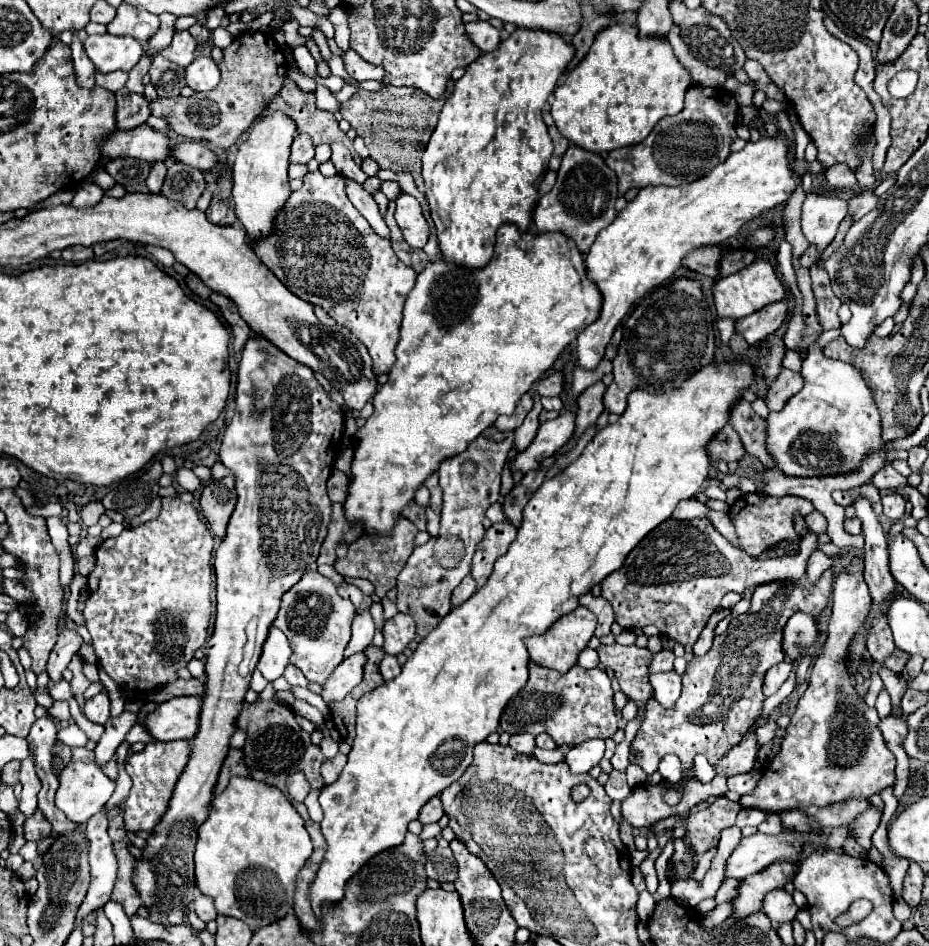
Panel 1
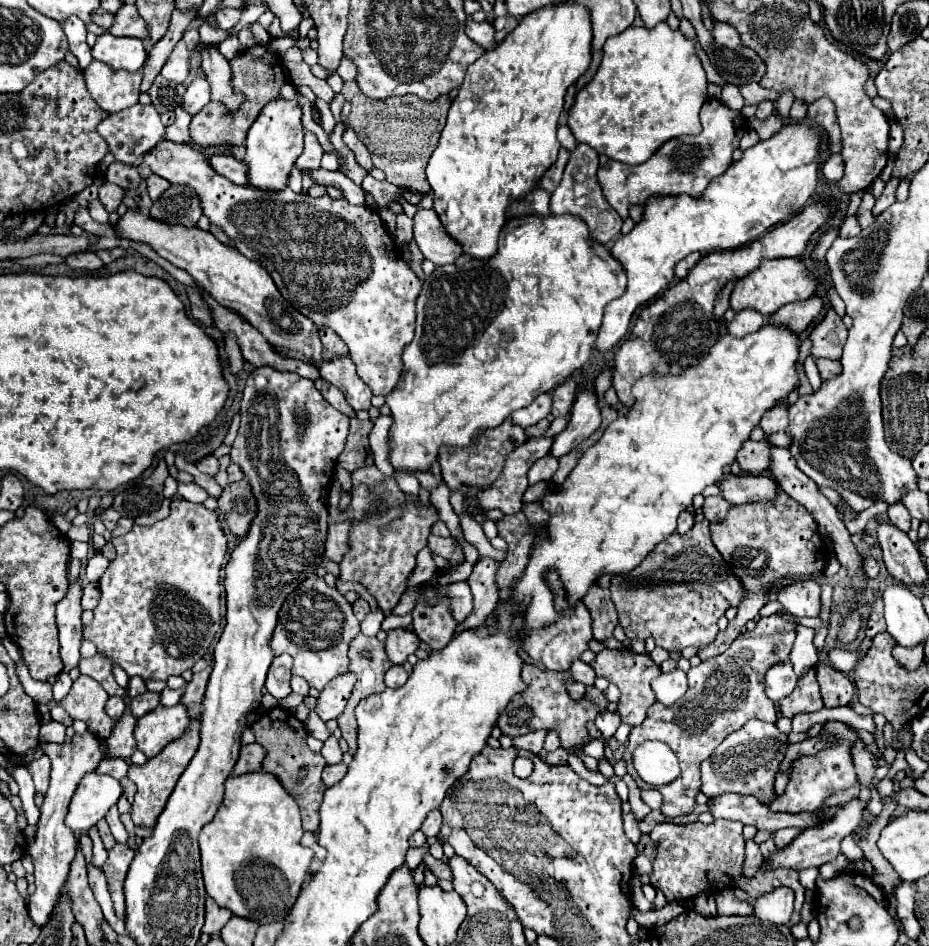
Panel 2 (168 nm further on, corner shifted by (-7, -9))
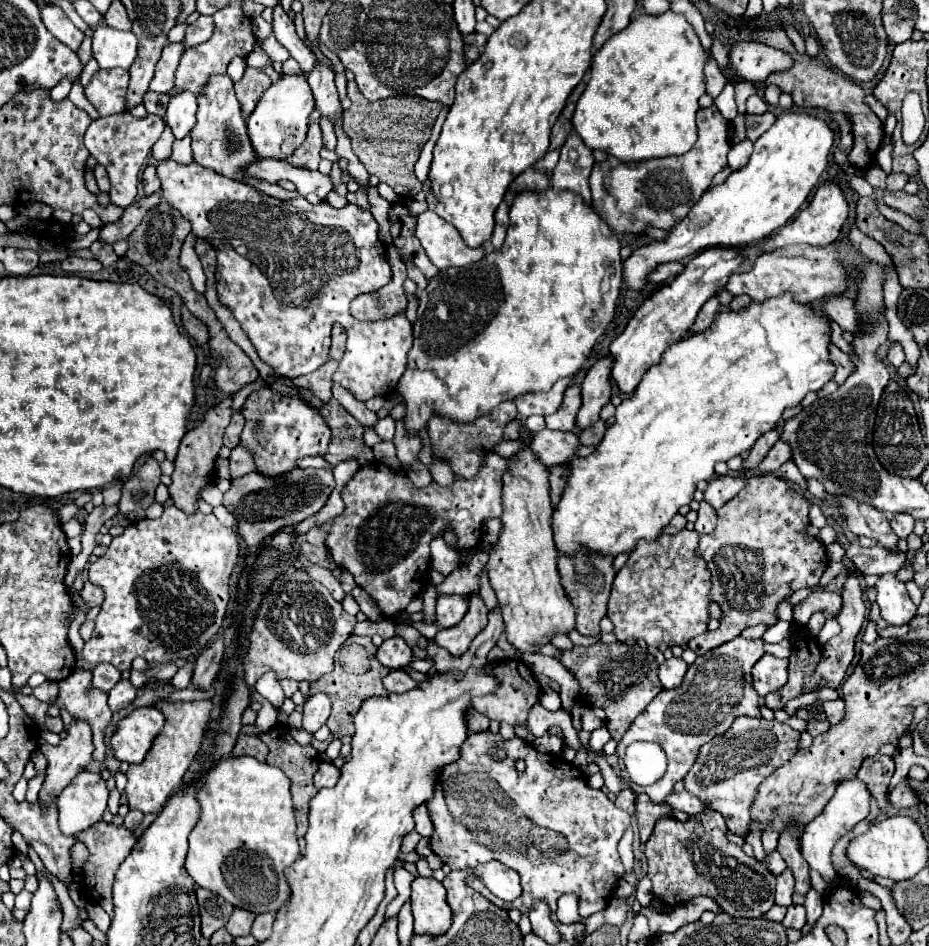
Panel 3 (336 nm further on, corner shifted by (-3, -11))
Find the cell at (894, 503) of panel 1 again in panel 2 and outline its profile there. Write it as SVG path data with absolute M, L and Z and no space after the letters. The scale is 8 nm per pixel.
M896 502L896 504L892 504L888 508L888 518L902 532L908 532L910 530L910 520L912 518L910 518L910 514L908 514L908 510L906 510L906 506L902 502Z

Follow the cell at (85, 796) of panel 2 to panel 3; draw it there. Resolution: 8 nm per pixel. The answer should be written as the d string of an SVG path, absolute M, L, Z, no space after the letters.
M82 772L58 796L60 830L68 836L76 836L82 830L90 828L92 824L102 820L106 802L108 802L106 780L100 774Z

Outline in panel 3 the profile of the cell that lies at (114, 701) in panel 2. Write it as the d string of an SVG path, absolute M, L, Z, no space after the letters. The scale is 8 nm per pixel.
M120 680L110 692L108 692L108 706L112 712L118 712L126 708L136 698L136 688L130 684L130 680Z

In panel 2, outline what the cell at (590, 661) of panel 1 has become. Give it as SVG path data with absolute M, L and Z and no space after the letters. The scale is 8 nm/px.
M582 660L572 662L570 674L572 674L572 678L576 678L576 682L582 682L584 686L592 686L594 680L596 680L594 670L590 670L590 666L586 662L582 662Z

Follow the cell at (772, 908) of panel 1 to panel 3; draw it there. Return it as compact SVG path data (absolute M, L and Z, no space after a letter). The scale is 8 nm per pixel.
M784 870L776 878L776 904L778 906L790 906L792 904L792 892L794 892L794 876L790 870Z

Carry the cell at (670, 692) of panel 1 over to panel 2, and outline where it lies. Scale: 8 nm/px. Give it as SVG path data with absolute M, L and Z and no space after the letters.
M674 668L666 674L660 674L656 680L652 680L652 690L656 694L656 698L666 704L666 706L672 706L676 700L680 700L686 690L688 690L688 684L686 684L686 674L680 670L680 668Z

